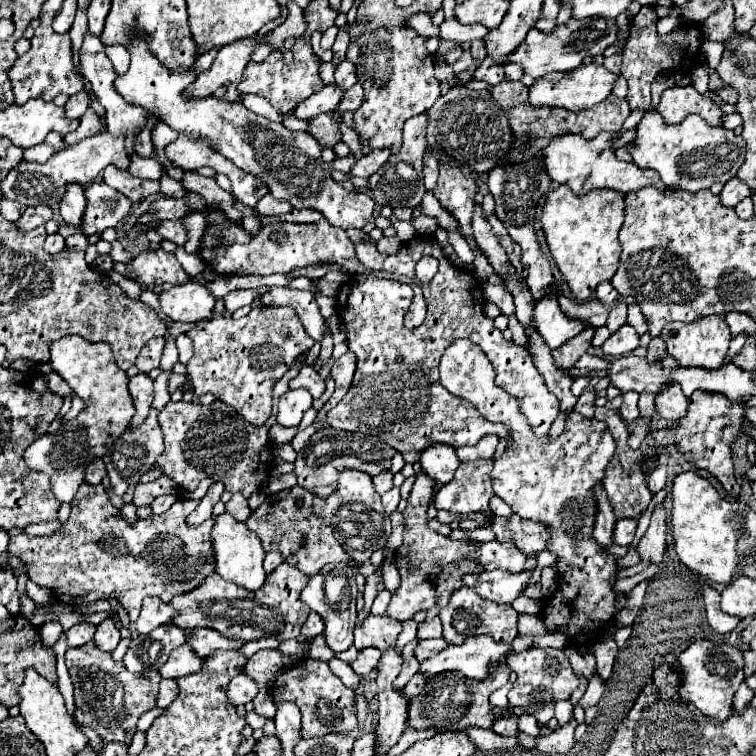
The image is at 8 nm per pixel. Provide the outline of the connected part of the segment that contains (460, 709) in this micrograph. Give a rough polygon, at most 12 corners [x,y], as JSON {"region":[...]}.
{"region":[[447,672],[409,704],[411,728],[491,728],[509,674]]}

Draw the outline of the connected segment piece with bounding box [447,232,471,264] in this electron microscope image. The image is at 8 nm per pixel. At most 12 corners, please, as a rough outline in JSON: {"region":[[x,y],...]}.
{"region":[[447,232],[457,256],[471,264],[471,248],[461,234]]}

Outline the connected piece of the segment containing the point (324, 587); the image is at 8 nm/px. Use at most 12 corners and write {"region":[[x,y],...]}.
{"region":[[327,564],[301,592],[333,652],[353,646],[353,568]]}

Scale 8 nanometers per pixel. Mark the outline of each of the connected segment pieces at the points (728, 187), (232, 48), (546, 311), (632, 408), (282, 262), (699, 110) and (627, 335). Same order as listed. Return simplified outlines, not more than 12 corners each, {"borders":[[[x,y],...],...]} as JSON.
{"borders":[[[731,178],[723,192],[721,204],[735,208],[751,196],[749,186]],[[267,34],[219,50],[213,66],[199,72],[183,92],[213,96],[225,82],[239,84],[257,46]],[[559,284],[537,302],[535,326],[549,348],[575,338],[587,322],[563,314]],[[637,392],[623,394],[619,414],[633,422],[639,418]],[[215,210],[199,256],[223,276],[311,264],[371,272],[345,230],[275,222],[257,234]],[[693,86],[665,90],[655,112],[665,124],[679,124],[689,114],[721,126],[713,98]],[[625,324],[601,346],[605,356],[621,358],[639,344],[637,332]]]}

